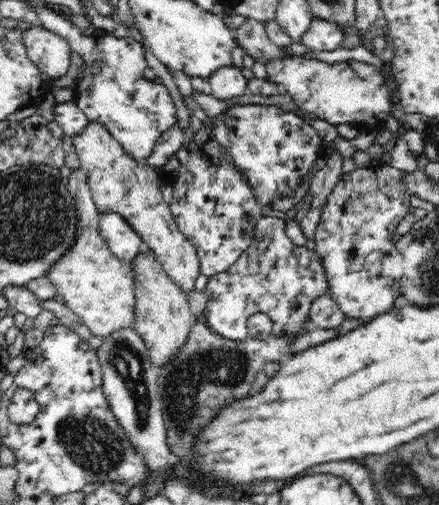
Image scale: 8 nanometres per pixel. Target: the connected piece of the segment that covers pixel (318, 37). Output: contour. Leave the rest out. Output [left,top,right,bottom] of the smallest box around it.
[301,18,346,52]

